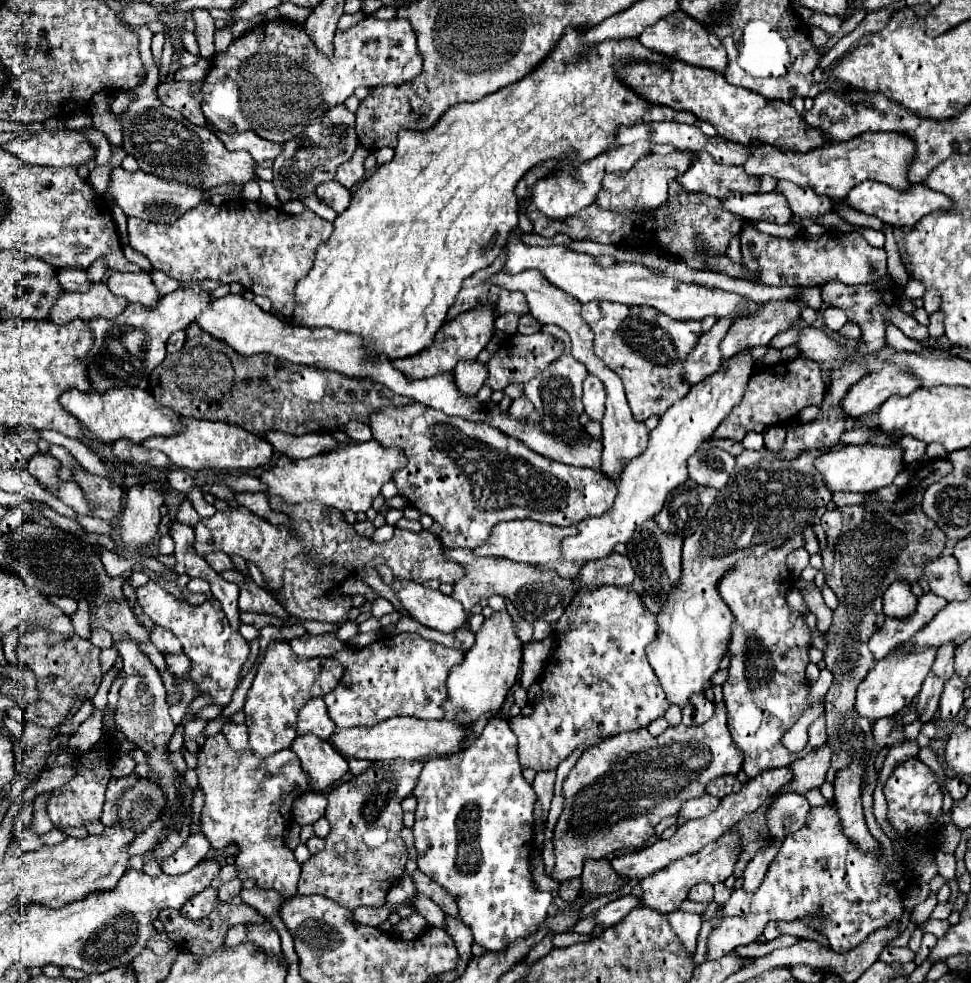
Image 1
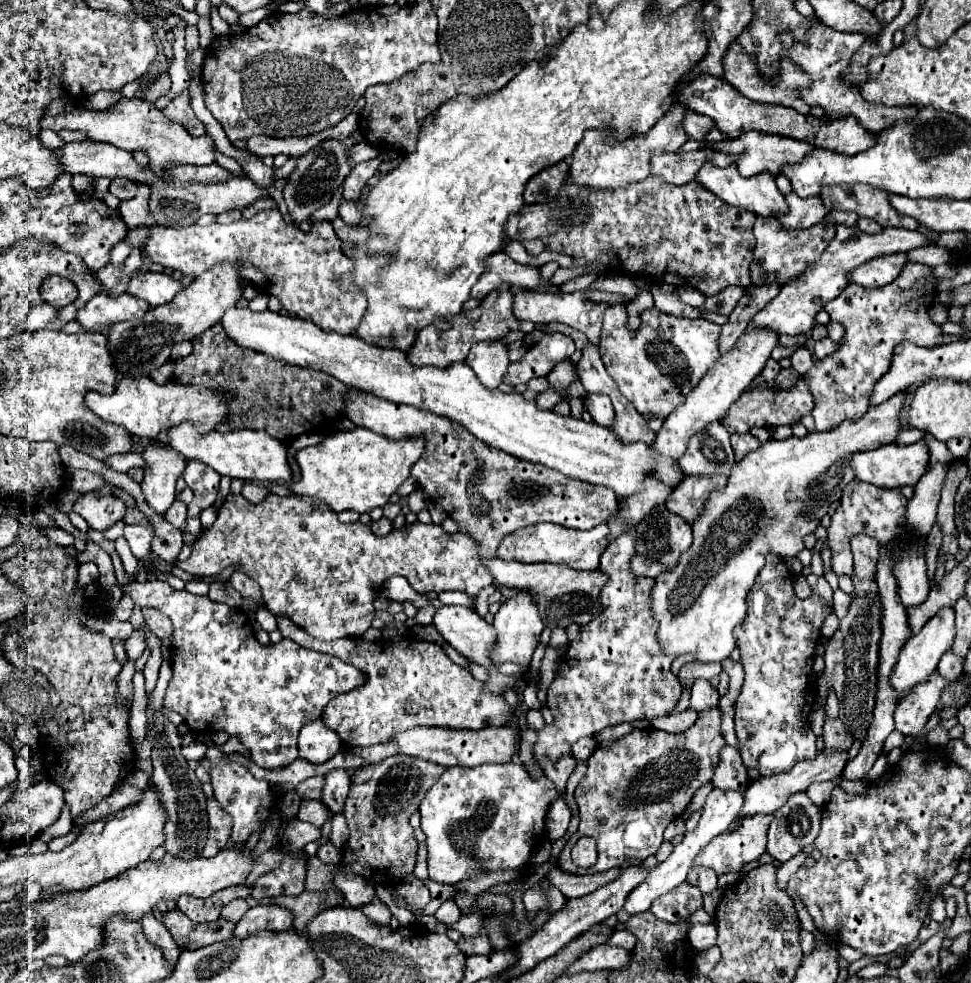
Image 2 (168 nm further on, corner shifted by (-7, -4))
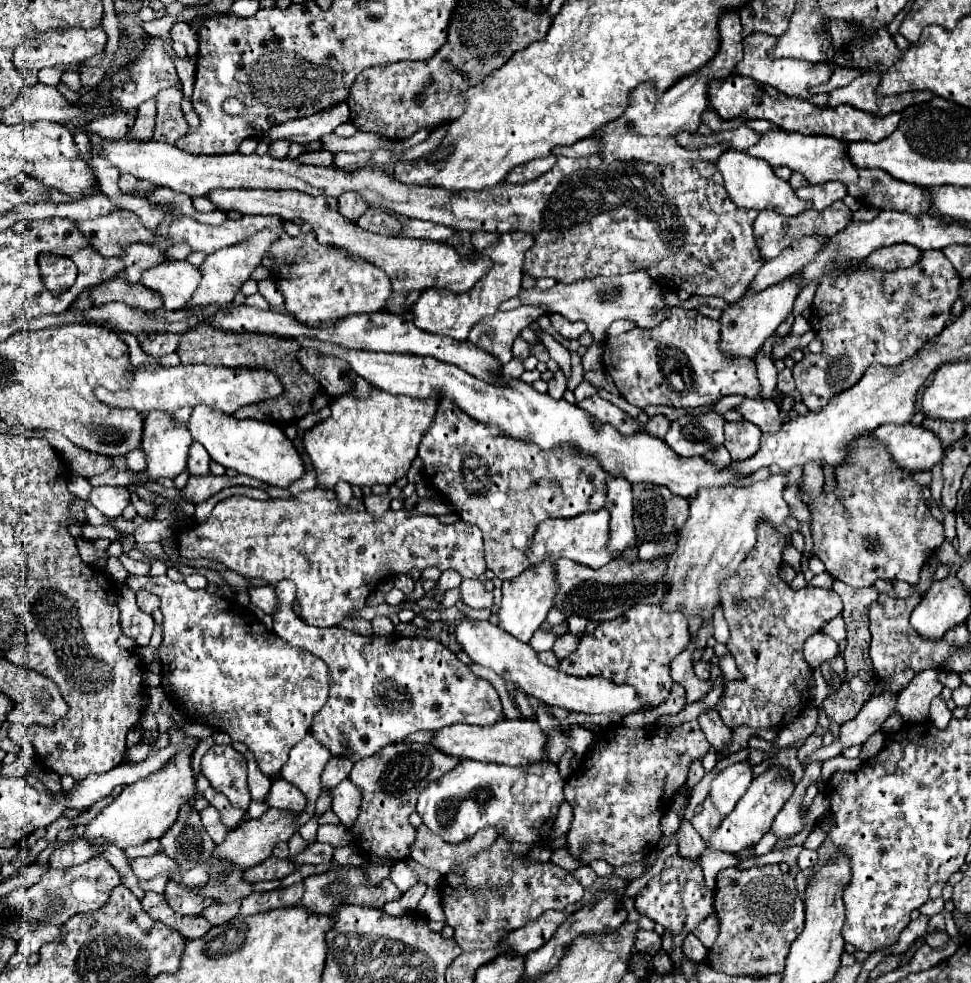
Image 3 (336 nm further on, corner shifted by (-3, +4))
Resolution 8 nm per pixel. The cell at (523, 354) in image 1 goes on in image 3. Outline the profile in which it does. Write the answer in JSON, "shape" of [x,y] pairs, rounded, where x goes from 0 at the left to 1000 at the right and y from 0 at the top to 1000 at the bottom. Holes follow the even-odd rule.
{"shape":[[[566,319],[566,330],[579,344],[587,344],[587,346],[591,346],[599,338],[604,338],[604,330],[601,328],[587,328],[587,326],[579,323],[577,319]]]}

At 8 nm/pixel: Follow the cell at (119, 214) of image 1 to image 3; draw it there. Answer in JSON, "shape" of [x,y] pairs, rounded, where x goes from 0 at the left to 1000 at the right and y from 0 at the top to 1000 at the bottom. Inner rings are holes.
{"shape":[[[138,248],[138,250],[130,250],[130,260],[128,260],[128,275],[122,279],[126,283],[130,283],[134,289],[140,289],[146,281],[148,275],[161,271],[169,267],[165,252],[159,250],[150,250],[150,248]]]}

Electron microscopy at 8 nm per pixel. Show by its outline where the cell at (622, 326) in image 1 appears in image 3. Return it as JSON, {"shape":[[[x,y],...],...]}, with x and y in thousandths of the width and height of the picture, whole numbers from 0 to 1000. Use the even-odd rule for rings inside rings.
{"shape":[[[692,313],[690,319],[674,334],[653,334],[639,342],[622,346],[622,378],[630,383],[639,401],[653,413],[692,413],[713,415],[735,411],[744,403],[766,401],[783,405],[779,370],[770,364],[752,366],[739,356],[742,328],[719,319],[717,315]],[[766,378],[766,380],[764,380]]]}

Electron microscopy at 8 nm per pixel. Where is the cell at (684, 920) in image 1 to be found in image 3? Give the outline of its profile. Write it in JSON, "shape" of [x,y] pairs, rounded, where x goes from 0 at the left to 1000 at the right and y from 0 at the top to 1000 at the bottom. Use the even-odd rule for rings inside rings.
{"shape":[[[737,930],[727,932],[727,934],[715,944],[713,950],[715,950],[721,958],[725,958],[727,964],[731,964],[731,962],[735,960],[735,956],[737,956],[737,950],[739,950],[739,934],[737,934]]]}

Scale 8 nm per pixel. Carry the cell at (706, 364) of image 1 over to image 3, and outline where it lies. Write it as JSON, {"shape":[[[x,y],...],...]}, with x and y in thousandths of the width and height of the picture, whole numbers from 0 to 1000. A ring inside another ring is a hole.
{"shape":[[[826,242],[812,250],[801,262],[787,267],[787,271],[781,275],[779,283],[772,287],[770,297],[783,297],[791,291],[797,291],[809,283],[814,283],[818,277],[822,277],[830,267],[834,267],[844,250],[851,246],[851,242]]]}

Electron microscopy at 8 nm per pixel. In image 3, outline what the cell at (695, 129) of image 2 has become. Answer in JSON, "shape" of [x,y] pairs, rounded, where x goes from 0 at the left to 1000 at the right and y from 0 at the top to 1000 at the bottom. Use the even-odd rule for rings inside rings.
{"shape":[[[727,112],[725,116],[723,116],[723,126],[729,126],[735,134],[744,134],[744,132],[754,132],[754,130],[758,130],[760,126],[765,126],[766,122],[764,120],[758,120],[758,122],[752,122],[752,124],[748,124],[748,122],[744,122],[735,112]]]}

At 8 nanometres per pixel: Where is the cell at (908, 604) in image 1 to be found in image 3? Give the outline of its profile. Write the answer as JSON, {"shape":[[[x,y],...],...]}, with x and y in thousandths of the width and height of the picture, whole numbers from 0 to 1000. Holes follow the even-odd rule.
{"shape":[[[898,444],[884,446],[884,458],[871,466],[867,474],[861,476],[861,498],[855,503],[844,503],[842,507],[832,507],[824,501],[826,509],[832,513],[836,521],[836,549],[838,549],[838,566],[842,566],[851,582],[877,598],[898,596],[904,589],[929,590],[935,594],[945,592],[947,578],[962,564],[962,560],[972,551],[970,533],[958,523],[954,509],[947,501],[947,494],[958,494],[958,480],[937,482],[925,476],[908,454],[898,450]]]}

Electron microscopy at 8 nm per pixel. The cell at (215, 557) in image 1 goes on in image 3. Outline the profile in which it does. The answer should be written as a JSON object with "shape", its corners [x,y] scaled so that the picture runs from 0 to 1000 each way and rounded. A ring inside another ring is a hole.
{"shape":[[[257,596],[255,606],[257,606],[257,612],[270,619],[274,625],[280,625],[284,621],[284,608],[282,608],[280,596]]]}

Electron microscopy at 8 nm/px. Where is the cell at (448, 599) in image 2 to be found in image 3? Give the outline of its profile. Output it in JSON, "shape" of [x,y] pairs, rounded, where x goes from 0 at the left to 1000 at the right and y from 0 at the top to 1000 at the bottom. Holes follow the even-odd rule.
{"shape":[[[478,590],[474,594],[474,608],[484,619],[505,619],[507,616],[507,602],[503,602],[494,590]]]}

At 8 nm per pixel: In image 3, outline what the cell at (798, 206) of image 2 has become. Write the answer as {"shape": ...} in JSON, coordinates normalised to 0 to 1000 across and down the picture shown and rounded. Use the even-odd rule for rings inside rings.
{"shape":[[[851,185],[851,187],[842,187],[842,189],[832,187],[818,195],[824,203],[836,205],[838,214],[849,214],[855,208],[859,208],[871,199],[871,189],[867,189],[867,185]]]}

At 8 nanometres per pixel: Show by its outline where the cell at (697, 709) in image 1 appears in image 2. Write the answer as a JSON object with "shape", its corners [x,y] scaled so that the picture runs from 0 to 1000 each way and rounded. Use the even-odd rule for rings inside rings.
{"shape":[[[717,692],[713,698],[713,710],[711,710],[711,720],[717,724],[735,720],[739,716],[739,704],[729,692]]]}

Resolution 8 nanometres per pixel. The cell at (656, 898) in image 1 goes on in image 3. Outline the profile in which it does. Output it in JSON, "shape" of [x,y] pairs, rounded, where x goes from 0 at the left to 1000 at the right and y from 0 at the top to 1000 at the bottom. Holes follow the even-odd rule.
{"shape":[[[793,781],[791,785],[787,785],[785,789],[777,791],[774,798],[770,800],[768,808],[762,812],[762,816],[758,818],[756,826],[750,828],[744,838],[739,840],[739,844],[731,850],[729,855],[729,863],[742,865],[742,867],[750,867],[750,869],[760,869],[768,863],[774,863],[783,857],[783,852],[793,844],[795,834],[799,832],[801,824],[805,824],[807,816],[814,812],[814,808],[818,806],[818,798],[814,787],[807,781]]]}

